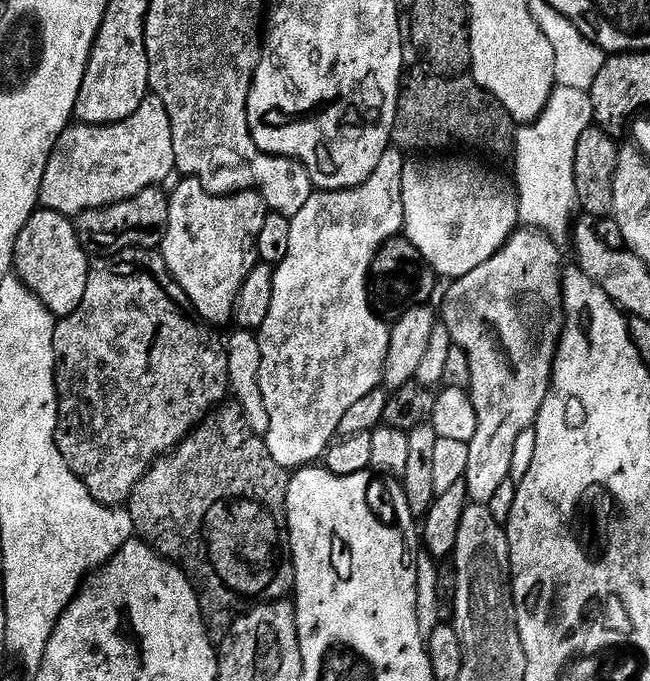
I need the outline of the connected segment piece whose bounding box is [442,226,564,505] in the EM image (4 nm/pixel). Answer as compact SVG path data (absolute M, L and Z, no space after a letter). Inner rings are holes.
M521 226L516 233L482 266L459 277L444 296L442 327L452 335L452 343L462 349L469 359L471 378L470 395L478 414L478 431L468 444L470 462L466 466L463 483L468 486L468 499L474 504L487 504L494 498L498 486L511 474L514 444L522 431L536 423L542 402L552 385L552 369L556 366L556 350L560 333L564 331L564 313L559 309L564 303L562 263L560 248L553 237L536 228Z

